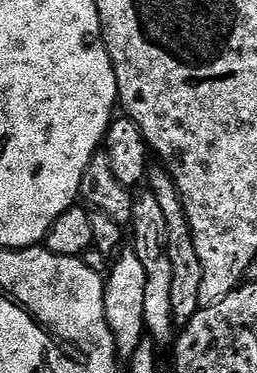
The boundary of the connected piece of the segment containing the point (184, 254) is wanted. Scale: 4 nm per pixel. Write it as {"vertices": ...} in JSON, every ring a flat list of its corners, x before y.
{"vertices":[[150,163,147,188,155,194,163,215,167,217,167,242,171,250,171,314,174,325,184,326,191,322,193,315,201,308,199,286,203,282,203,262,199,262,199,254,195,250,191,226,187,222,181,195,164,164]]}

